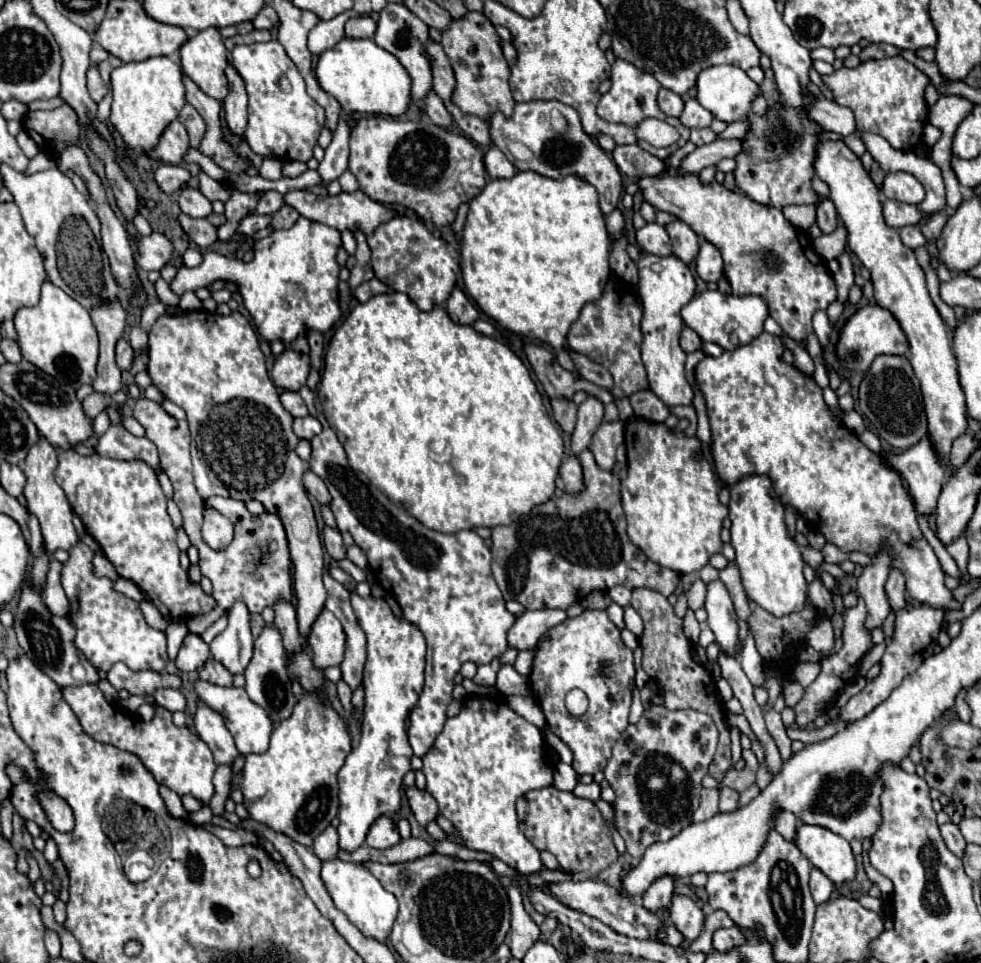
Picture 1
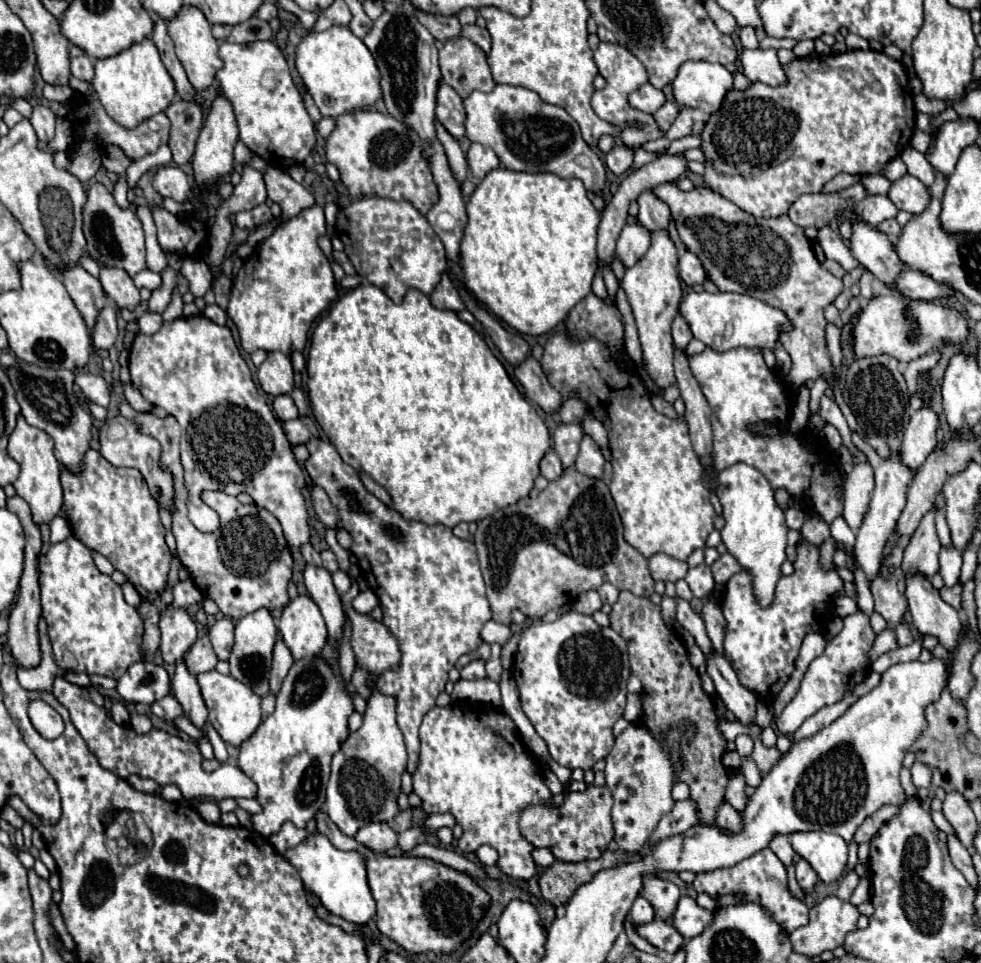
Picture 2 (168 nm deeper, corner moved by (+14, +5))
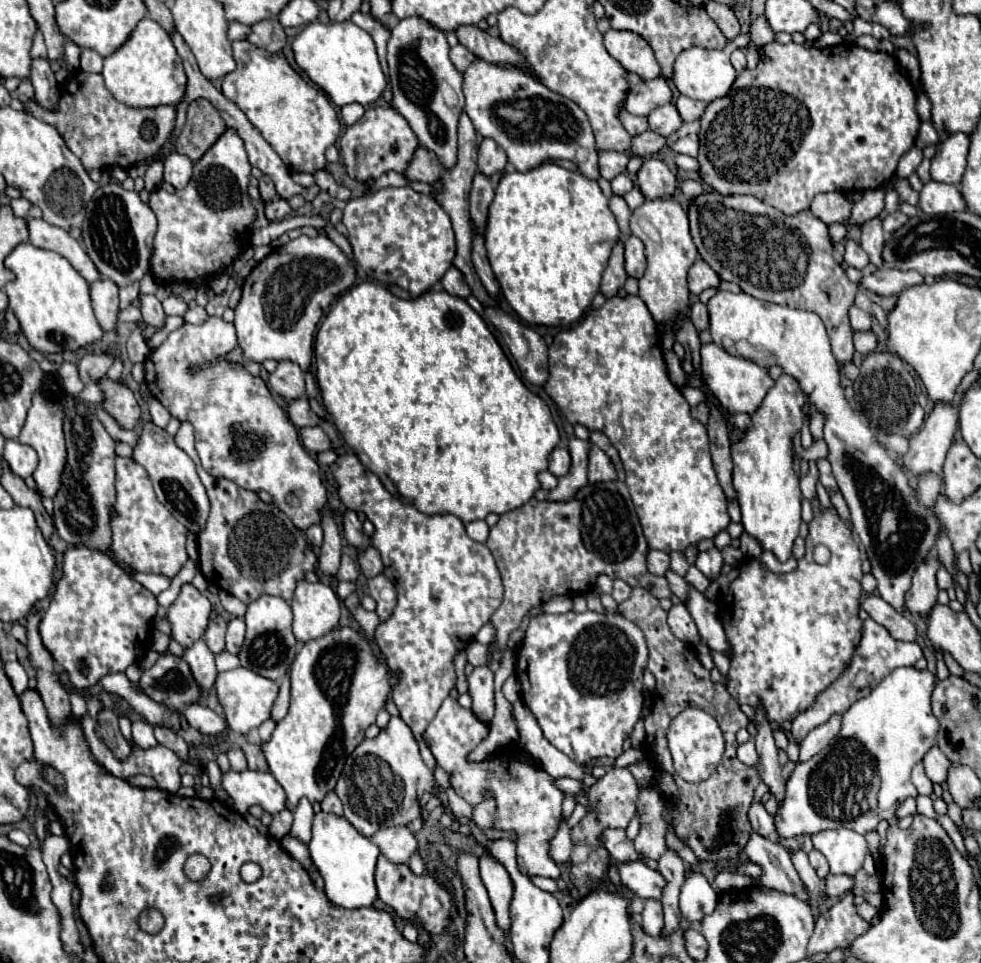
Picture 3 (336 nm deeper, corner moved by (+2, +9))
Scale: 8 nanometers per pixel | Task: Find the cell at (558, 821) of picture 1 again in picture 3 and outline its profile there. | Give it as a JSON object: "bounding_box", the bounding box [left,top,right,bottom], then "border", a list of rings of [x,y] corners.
{"bounding_box":[572,768,638,844],"border":[[[610,768],[598,782],[588,790],[594,810],[584,816],[584,820],[572,828],[572,842],[574,844],[600,844],[600,834],[604,828],[626,828],[632,816],[636,814],[636,800],[638,800],[638,784],[628,768]]]}

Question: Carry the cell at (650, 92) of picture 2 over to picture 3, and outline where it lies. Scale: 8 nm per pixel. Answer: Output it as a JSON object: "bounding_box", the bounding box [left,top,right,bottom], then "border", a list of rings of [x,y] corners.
{"bounding_box":[626,76,670,116],"border":[[[658,76],[654,80],[642,80],[640,84],[630,88],[626,98],[626,110],[634,116],[648,116],[650,110],[668,104],[670,100],[670,86],[662,76]]]}

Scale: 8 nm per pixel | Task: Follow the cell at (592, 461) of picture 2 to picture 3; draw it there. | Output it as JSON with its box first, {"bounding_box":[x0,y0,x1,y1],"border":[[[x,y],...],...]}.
{"bounding_box":[588,444,616,484],"border":[[[592,444],[588,452],[588,482],[596,484],[596,482],[612,482],[612,480],[616,480],[614,464],[596,444]]]}

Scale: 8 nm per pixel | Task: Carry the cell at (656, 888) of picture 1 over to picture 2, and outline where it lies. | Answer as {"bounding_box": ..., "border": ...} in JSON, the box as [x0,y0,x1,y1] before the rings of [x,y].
{"bounding_box":[630,896,654,924],"border":[[[638,896],[638,898],[634,900],[634,904],[632,904],[630,918],[632,918],[632,922],[634,922],[634,924],[646,924],[646,922],[650,922],[650,920],[654,918],[652,904],[650,904],[646,898]]]}

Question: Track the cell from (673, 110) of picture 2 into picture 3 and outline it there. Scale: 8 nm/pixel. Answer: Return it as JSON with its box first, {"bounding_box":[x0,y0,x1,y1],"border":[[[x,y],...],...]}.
{"bounding_box":[648,104,682,136],"border":[[[664,104],[654,108],[648,114],[648,128],[660,136],[670,136],[672,132],[676,132],[680,128],[682,120],[680,114],[676,112],[674,104]]]}

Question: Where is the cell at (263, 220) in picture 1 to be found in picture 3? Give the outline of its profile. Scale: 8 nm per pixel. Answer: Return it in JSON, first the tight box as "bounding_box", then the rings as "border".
{"bounding_box":[264,198,292,221],"border":[[[278,198],[273,202],[267,203],[264,208],[265,216],[270,221],[282,220],[288,212],[291,212],[292,209],[287,200]]]}

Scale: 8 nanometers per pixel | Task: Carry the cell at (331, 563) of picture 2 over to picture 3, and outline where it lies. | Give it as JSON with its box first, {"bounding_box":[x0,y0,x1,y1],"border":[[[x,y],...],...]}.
{"bounding_box":[336,556,358,582],"border":[[[342,556],[342,564],[340,564],[340,570],[336,572],[336,578],[338,580],[346,580],[346,582],[356,582],[358,580],[358,566],[354,560],[350,560],[350,556]]]}

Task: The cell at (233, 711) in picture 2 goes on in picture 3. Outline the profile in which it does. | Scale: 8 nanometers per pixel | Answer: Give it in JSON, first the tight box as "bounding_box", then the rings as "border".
{"bounding_box":[216,666,278,734],"border":[[[240,666],[240,668],[218,674],[216,692],[218,692],[218,700],[224,708],[228,728],[232,732],[238,732],[238,734],[248,734],[252,728],[258,728],[264,720],[270,718],[272,704],[278,696],[278,684]]]}

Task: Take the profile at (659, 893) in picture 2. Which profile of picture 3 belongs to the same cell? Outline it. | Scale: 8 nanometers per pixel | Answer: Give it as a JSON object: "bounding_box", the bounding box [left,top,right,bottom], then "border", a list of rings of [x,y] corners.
{"bounding_box":[614,862,664,900],"border":[[[614,862],[618,876],[630,892],[638,894],[640,898],[654,898],[660,900],[662,888],[664,888],[664,878],[660,876],[658,870],[650,870],[646,864],[640,862]]]}

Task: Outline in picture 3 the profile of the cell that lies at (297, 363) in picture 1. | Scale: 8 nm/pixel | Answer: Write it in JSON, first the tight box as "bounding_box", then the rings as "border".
{"bounding_box":[268,360,304,402],"border":[[[290,360],[278,362],[278,368],[268,378],[270,388],[284,396],[288,402],[304,396],[304,372],[298,364],[292,364]]]}

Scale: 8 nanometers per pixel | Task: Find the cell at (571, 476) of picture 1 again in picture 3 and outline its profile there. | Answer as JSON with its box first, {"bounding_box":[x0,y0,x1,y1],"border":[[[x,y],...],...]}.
{"bounding_box":[548,446,570,478],"border":[[[562,446],[554,448],[552,454],[550,454],[550,458],[548,458],[548,462],[550,462],[550,468],[548,470],[556,478],[564,476],[570,470],[570,452],[568,452],[568,448],[562,448]]]}

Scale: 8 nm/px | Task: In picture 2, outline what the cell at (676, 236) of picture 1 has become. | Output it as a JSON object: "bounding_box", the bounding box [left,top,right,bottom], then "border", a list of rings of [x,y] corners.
{"bounding_box":[638,190,672,232],"border":[[[650,190],[638,196],[638,206],[640,206],[638,220],[642,226],[646,226],[650,232],[668,230],[670,220],[672,220],[670,208],[662,200],[658,200]]]}

